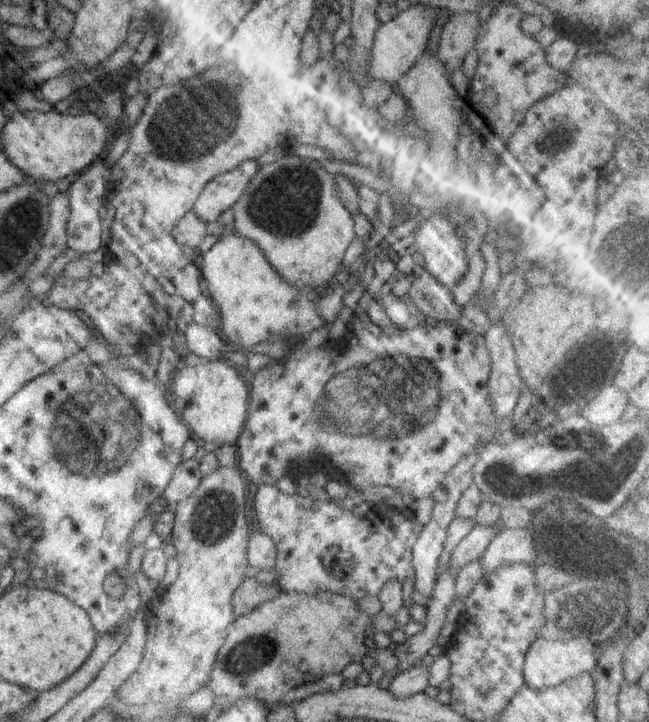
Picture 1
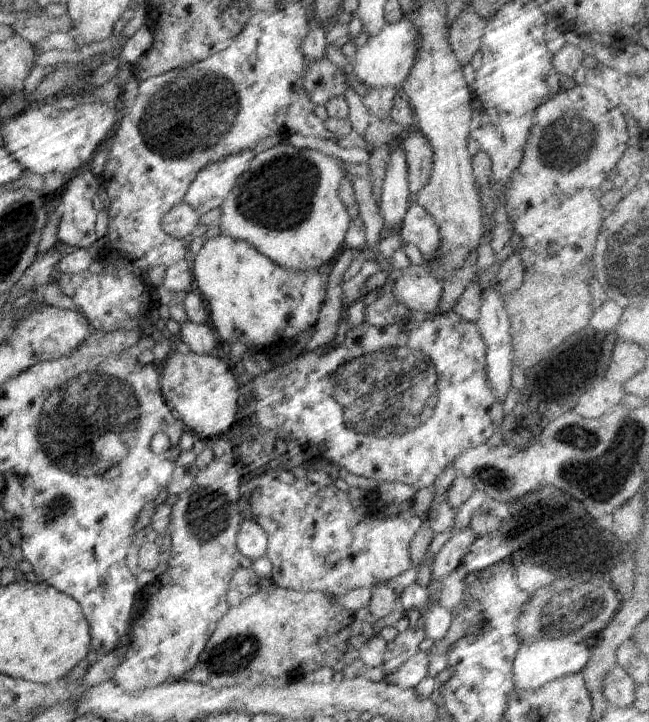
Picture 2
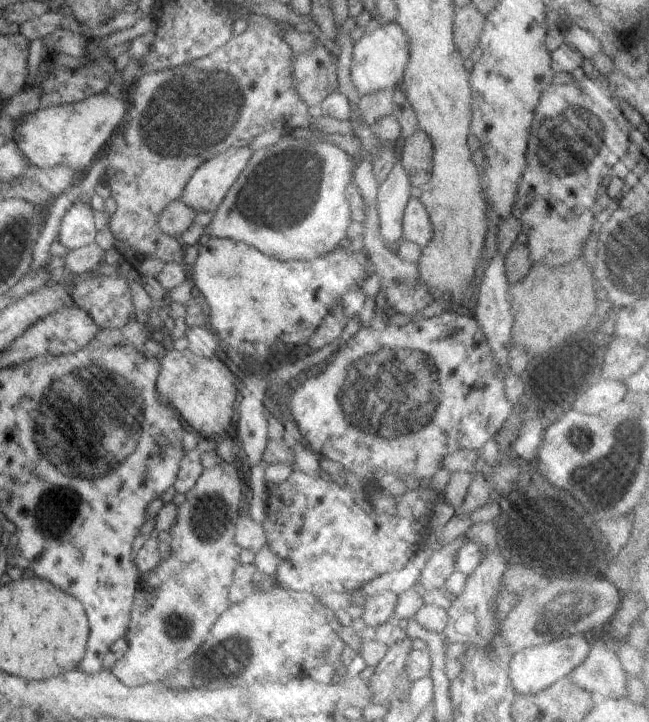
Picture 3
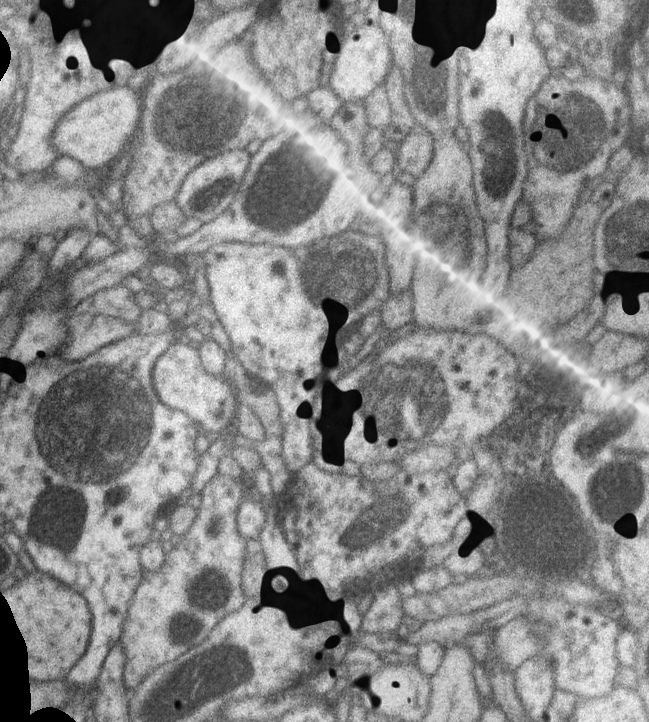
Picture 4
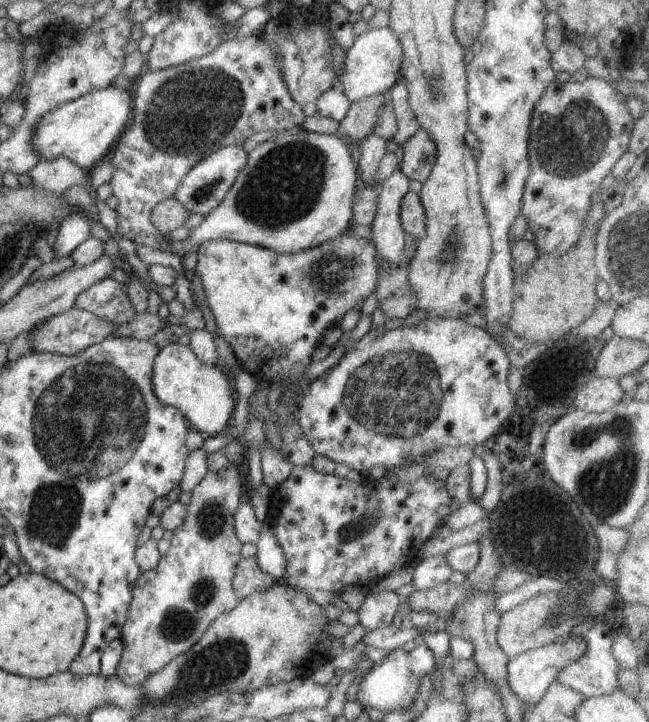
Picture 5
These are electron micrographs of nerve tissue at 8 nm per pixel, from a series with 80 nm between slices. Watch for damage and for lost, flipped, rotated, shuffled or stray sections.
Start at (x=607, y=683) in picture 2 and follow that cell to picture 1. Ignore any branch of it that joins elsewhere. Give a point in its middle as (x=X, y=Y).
(x=633, y=702)

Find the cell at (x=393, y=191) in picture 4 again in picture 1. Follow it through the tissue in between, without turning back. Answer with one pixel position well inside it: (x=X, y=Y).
(x=445, y=253)

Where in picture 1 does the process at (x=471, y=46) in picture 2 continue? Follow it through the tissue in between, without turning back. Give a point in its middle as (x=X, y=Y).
(x=461, y=33)

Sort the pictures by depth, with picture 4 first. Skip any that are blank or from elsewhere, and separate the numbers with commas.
4, 5, 3, 2, 1

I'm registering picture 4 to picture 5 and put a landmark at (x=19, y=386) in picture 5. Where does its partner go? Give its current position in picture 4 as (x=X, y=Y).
(x=24, y=390)

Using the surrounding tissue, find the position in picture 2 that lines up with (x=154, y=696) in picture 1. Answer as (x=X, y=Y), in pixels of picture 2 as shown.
(x=147, y=690)

